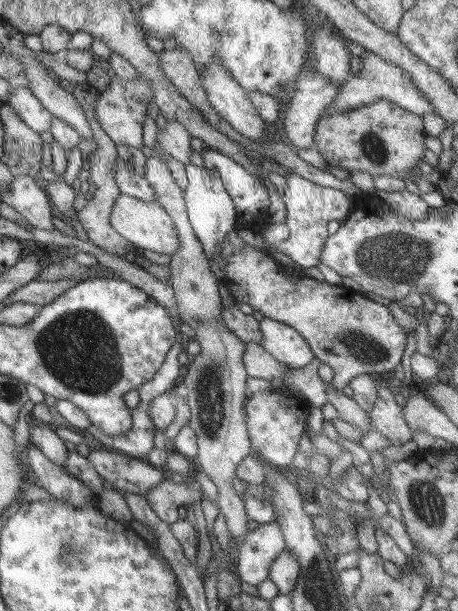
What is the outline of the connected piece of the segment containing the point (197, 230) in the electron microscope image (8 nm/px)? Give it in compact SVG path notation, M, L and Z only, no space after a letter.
M187 164L185 169L188 185L184 190L184 201L195 236L201 242L207 258L213 259L213 256L219 253L224 255L229 248L224 238L237 226L237 209L233 199L224 189L223 181L217 173L210 172L201 166L193 166L193 164Z

